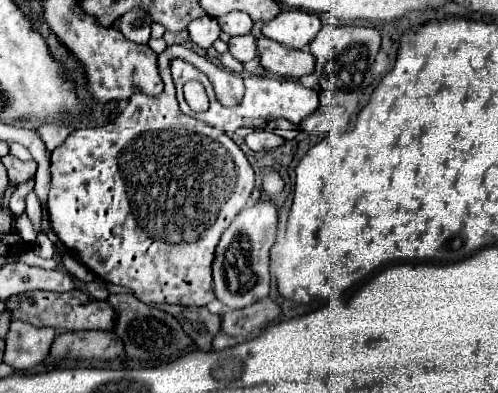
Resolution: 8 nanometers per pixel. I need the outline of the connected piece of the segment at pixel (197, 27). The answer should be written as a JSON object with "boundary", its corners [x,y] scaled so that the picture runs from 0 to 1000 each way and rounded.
{"boundary":[[[402,43],[402,48],[390,48],[382,64],[378,64],[378,84],[382,84],[382,99],[406,120],[406,125],[418,125],[426,120],[426,109],[438,99],[442,89],[442,64],[430,43]]]}

